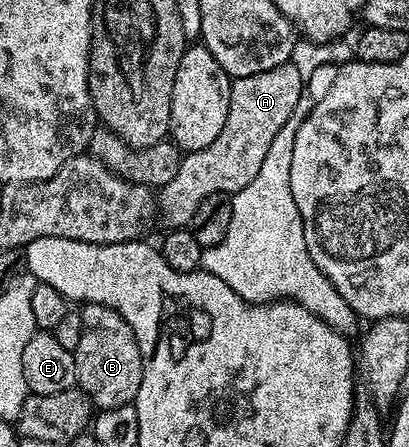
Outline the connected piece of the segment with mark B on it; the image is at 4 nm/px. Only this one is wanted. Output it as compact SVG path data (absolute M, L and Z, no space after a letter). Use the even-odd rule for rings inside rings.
M84 304L81 309L81 343L77 343L73 352L78 388L87 394L96 410L125 407L134 402L137 391L141 391L143 360L141 351L137 347L137 339L129 327L129 323L125 323L125 319L121 319L121 315L117 311L104 305Z

